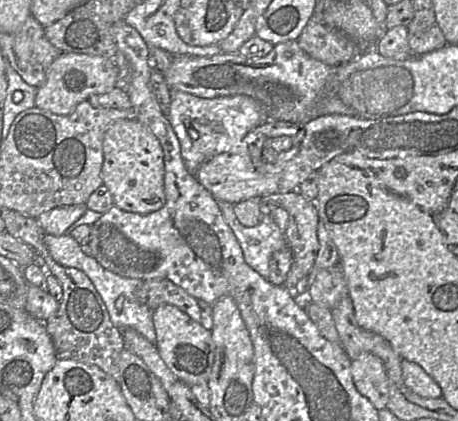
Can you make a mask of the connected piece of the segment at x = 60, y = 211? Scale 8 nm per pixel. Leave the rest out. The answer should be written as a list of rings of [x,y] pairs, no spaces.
[[[86,204],[62,206],[40,214],[37,220],[46,234],[63,236],[87,211]]]

